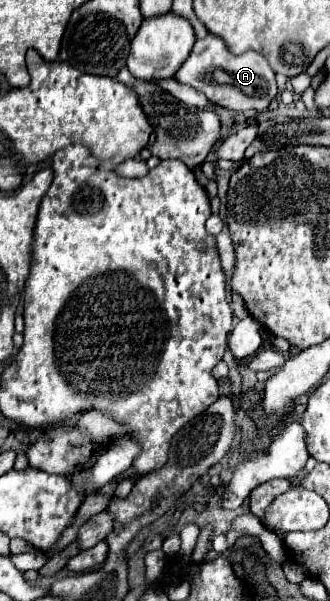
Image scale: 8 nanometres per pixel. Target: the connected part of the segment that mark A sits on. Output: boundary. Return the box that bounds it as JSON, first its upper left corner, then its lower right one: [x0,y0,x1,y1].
[175,35,277,111]

